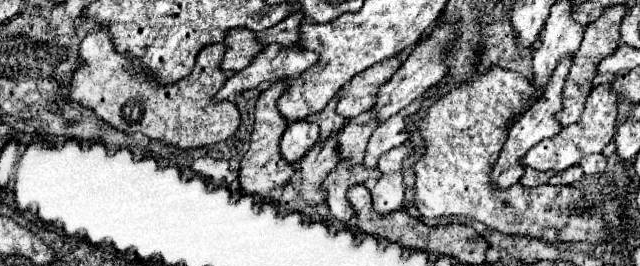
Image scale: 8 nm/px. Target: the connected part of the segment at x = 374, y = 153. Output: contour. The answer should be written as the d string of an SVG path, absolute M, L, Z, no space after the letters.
M424 94L424 96L418 98L418 100L414 100L414 102L412 102L410 106L406 106L402 112L390 116L384 124L380 124L380 126L374 130L374 134L372 134L372 138L370 138L368 146L366 146L366 154L364 154L362 166L366 166L368 170L370 170L370 168L376 168L376 162L378 162L378 158L380 158L384 152L388 152L388 150L392 150L392 148L396 148L396 146L400 146L400 144L406 142L406 138L408 138L408 132L406 132L406 128L408 128L408 116L414 114L414 112L420 108L420 104L422 104L422 100L424 100L426 96L428 96L428 94Z

